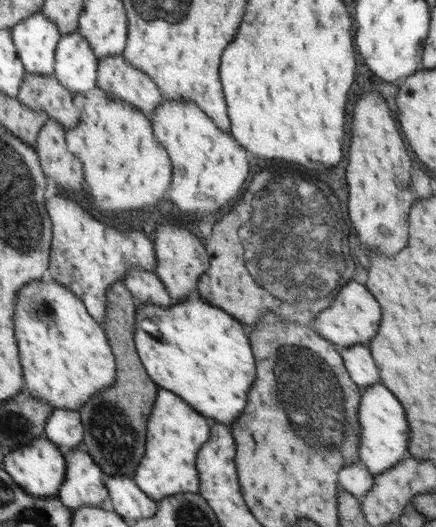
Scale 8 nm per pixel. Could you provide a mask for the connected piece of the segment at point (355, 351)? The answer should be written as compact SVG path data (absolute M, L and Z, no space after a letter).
M362 344L339 347L336 350L342 360L344 360L344 366L346 366L346 372L351 378L351 381L356 386L362 386L362 388L378 382L378 374L376 374L376 366L368 354L368 348L362 346Z

